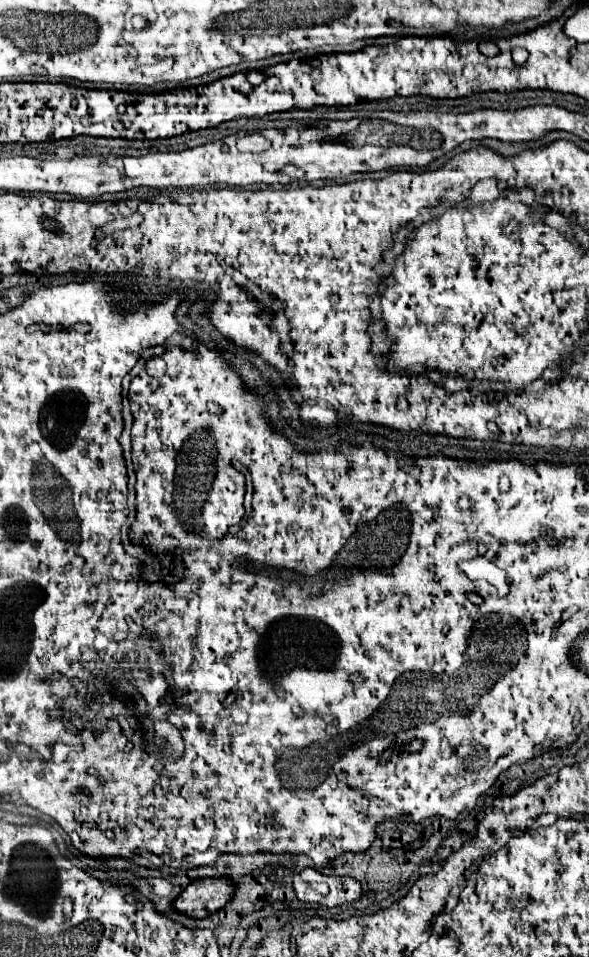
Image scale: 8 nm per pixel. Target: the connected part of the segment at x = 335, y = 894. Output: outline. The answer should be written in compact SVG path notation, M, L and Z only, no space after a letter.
M303 868L293 876L293 888L299 900L323 906L349 904L361 896L361 884L349 876L329 876L315 868Z

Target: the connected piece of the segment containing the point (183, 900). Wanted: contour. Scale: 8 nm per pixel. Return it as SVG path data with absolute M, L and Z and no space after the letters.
M199 878L191 882L181 896L173 902L175 908L191 918L207 918L231 902L235 894L233 880L221 878Z

